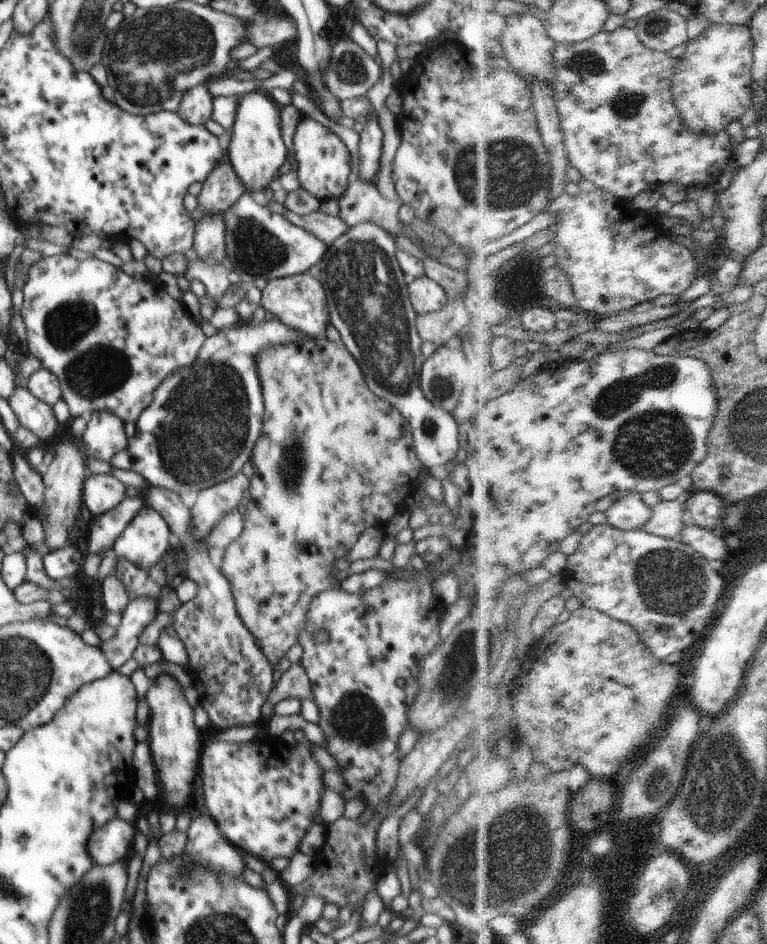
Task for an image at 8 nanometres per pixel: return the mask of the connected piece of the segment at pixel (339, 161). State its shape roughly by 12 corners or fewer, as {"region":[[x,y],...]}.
{"region":[[306,116],[293,143],[300,186],[321,202],[346,192],[350,153]]}

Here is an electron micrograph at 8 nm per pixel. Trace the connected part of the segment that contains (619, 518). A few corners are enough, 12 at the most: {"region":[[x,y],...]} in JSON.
{"region":[[626,491],[608,510],[609,523],[640,530],[654,518],[642,493]]}

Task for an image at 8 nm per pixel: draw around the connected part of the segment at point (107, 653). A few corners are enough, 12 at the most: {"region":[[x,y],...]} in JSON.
{"region":[[131,600],[116,636],[100,642],[117,671],[133,658],[144,628],[160,612],[159,600]]}

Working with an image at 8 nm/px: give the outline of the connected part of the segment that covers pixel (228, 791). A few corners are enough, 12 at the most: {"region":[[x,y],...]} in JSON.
{"region":[[304,737],[283,758],[208,742],[204,804],[238,850],[294,856],[324,770]]}

